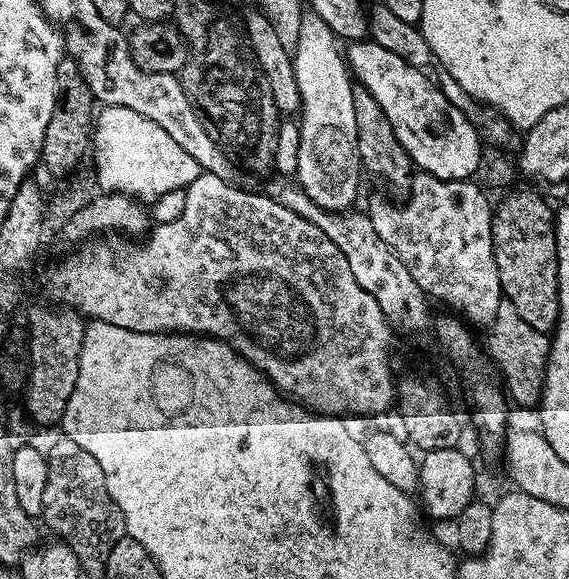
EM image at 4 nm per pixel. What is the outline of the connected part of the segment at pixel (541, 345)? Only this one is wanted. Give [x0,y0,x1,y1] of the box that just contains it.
[485,299,551,410]

